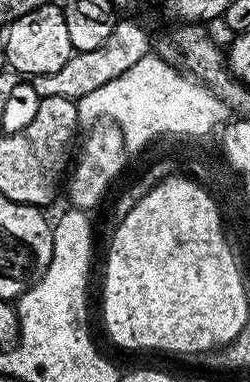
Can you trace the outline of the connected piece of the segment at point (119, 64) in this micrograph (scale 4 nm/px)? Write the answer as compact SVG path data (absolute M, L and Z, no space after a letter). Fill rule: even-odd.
M118 18L116 25L111 29L111 37L103 41L96 49L76 52L56 73L32 76L31 83L41 97L67 97L74 101L87 97L87 93L92 93L94 89L99 89L102 85L107 85L107 81L115 81L135 61L143 61L145 55L150 54L149 31L141 23L136 23L133 19Z

